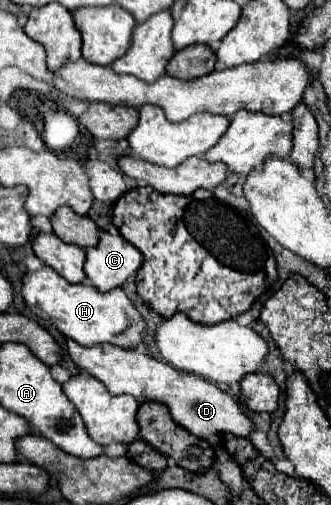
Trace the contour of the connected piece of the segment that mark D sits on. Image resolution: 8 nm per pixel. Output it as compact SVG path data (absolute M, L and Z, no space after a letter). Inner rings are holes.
M68 340L66 346L68 346L68 354L74 360L74 364L78 368L86 370L88 374L92 374L94 378L98 378L100 382L104 382L112 396L130 394L130 396L138 398L140 402L146 402L146 400L162 402L172 410L170 414L180 428L188 430L190 434L196 434L196 438L200 436L202 440L206 440L212 446L220 446L222 434L234 434L240 438L248 438L250 432L254 430L252 418L248 418L240 410L238 402L232 396L228 396L226 392L222 392L210 380L204 380L204 378L188 374L188 372L178 372L170 364L148 358L142 352L116 348L112 344L80 346L78 342Z

